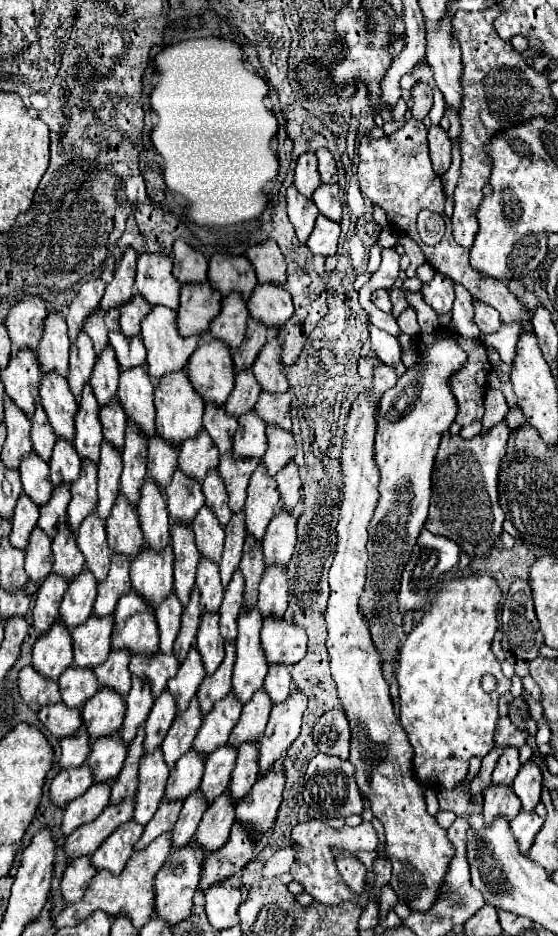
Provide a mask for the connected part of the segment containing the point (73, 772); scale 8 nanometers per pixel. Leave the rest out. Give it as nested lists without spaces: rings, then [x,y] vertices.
[[[81,765],[79,769],[65,769],[61,771],[51,787],[49,787],[49,795],[51,795],[51,801],[59,807],[67,805],[69,801],[77,799],[79,795],[83,795],[89,787],[91,787],[91,771]]]

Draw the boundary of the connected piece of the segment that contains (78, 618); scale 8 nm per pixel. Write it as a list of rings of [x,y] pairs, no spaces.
[[[83,571],[81,577],[75,577],[75,581],[69,583],[69,589],[63,597],[63,603],[59,609],[61,623],[69,631],[83,625],[93,613],[95,599],[97,599],[97,581],[95,577],[91,577],[91,573]]]

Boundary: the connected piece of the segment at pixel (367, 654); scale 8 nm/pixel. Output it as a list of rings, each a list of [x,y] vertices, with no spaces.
[[[377,365],[373,371],[373,389],[359,394],[351,403],[341,451],[341,499],[337,517],[337,549],[329,567],[329,605],[325,611],[329,631],[331,675],[337,683],[339,701],[343,703],[351,729],[348,760],[355,767],[355,779],[361,793],[369,799],[373,815],[385,827],[387,857],[393,865],[391,887],[411,911],[427,913],[439,899],[455,847],[447,839],[447,831],[427,813],[423,787],[413,777],[411,757],[413,747],[403,731],[389,695],[389,683],[383,677],[381,657],[373,645],[369,623],[359,607],[359,599],[367,583],[367,525],[379,501],[379,467],[375,465],[375,433],[378,405],[387,389],[397,381],[397,371],[391,365]]]

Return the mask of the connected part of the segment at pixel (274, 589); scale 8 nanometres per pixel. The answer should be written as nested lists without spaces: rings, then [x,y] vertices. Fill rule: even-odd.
[[[267,567],[259,585],[259,613],[263,617],[283,619],[289,601],[287,573],[279,567]]]

